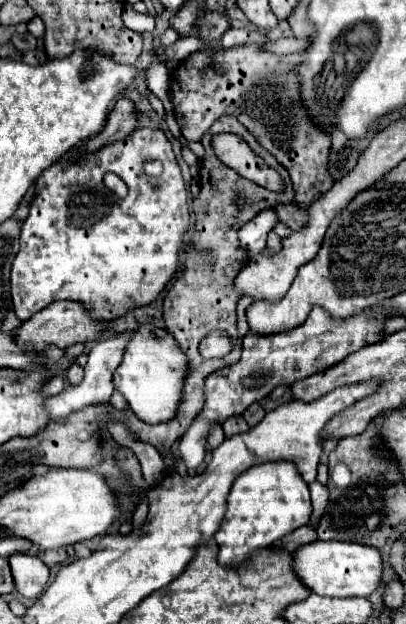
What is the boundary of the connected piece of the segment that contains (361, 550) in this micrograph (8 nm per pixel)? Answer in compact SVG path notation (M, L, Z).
M312 541L296 549L294 553L294 573L302 579L304 587L308 587L316 595L328 597L368 597L372 591L380 587L382 577L382 559L378 549L358 543L342 543L342 541Z

